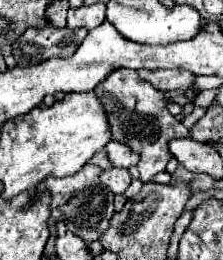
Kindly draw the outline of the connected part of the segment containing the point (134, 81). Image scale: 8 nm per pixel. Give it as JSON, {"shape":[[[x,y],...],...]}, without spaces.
{"shape":[[[130,69],[112,71],[102,83],[98,83],[98,89],[94,89],[94,95],[98,95],[98,101],[108,113],[112,139],[126,143],[132,151],[140,155],[140,163],[136,167],[140,171],[142,183],[152,181],[156,173],[166,169],[166,163],[172,157],[168,151],[170,139],[190,137],[190,131],[182,123],[178,123],[174,115],[170,115],[164,93],[154,89],[150,83],[142,81],[136,71],[130,71]]]}

